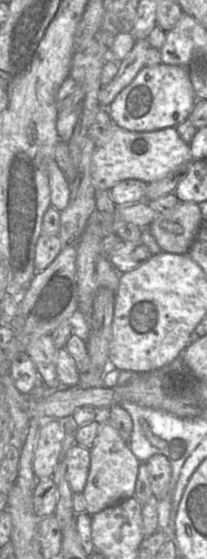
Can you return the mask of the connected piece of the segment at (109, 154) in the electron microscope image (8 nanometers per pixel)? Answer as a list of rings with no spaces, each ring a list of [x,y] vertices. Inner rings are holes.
[[[114,125],[111,139],[103,146],[98,146],[92,157],[92,183],[96,190],[110,190],[126,179],[137,179],[147,184],[166,177],[178,166],[191,163],[190,144],[181,139],[175,127],[168,127],[150,132],[133,132]]]

